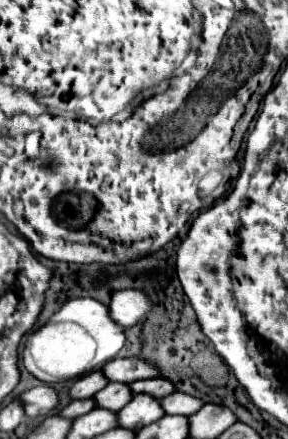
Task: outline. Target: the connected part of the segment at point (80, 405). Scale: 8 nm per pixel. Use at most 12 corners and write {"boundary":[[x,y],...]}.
{"boundary":[[93,399],[71,401],[57,415],[77,419],[93,409]]}

